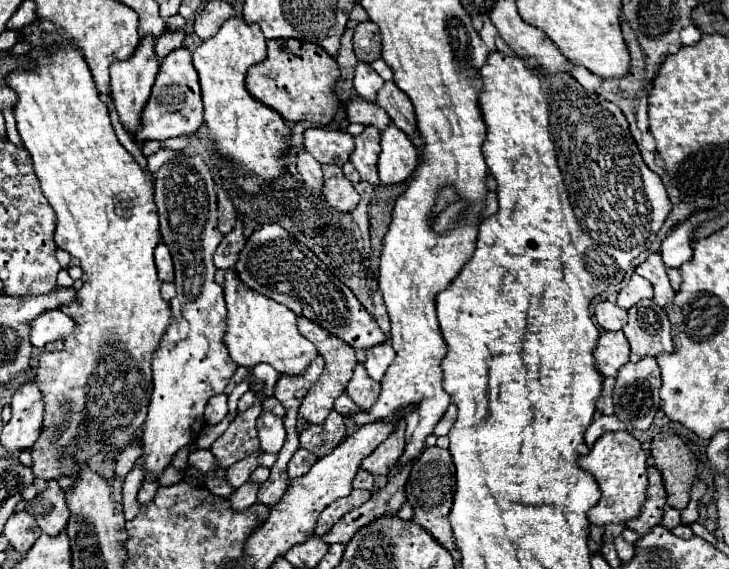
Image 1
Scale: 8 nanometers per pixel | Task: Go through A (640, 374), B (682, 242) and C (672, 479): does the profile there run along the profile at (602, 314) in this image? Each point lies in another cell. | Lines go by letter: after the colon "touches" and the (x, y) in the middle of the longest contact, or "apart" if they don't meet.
A: apart
B: apart
C: apart

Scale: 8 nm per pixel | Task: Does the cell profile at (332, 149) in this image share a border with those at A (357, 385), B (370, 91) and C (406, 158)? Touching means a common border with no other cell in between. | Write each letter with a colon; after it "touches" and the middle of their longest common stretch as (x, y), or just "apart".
A: apart
B: apart
C: apart

